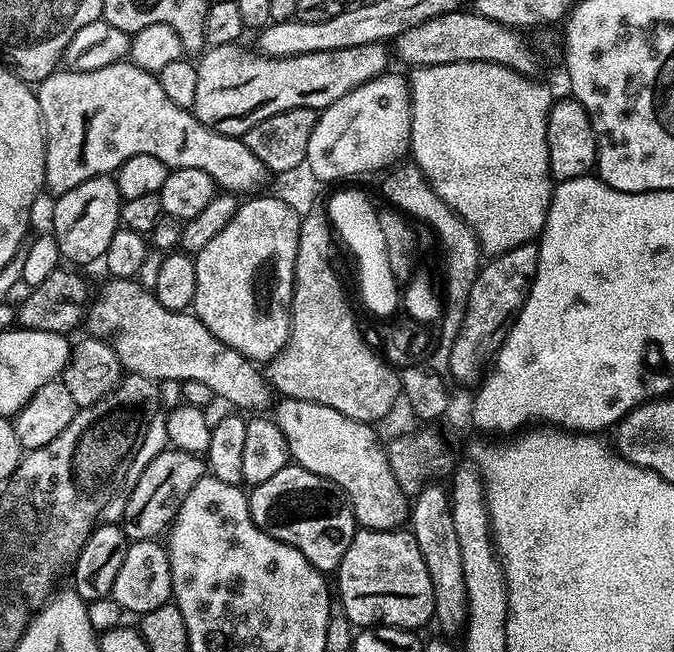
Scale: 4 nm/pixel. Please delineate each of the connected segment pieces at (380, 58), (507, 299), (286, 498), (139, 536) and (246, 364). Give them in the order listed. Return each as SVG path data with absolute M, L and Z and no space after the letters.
M383 41L294 57L270 57L255 51L247 52L240 47L227 44L208 48L196 64L198 94L194 115L207 128L221 132L223 136L243 137L250 126L282 110L329 108L338 102L338 98L350 94L350 90L383 75L389 69L389 47Z
M536 242L514 246L514 250L491 257L481 267L478 278L474 278L474 286L470 286L466 314L450 351L449 374L453 381L475 385L485 375L530 294L539 253L540 246Z
M289 462L267 482L248 492L250 514L256 525L270 538L294 546L319 572L335 573L358 530L356 511L347 494L335 482L314 474L295 462Z
M171 446L165 447L165 452L160 452L144 469L140 472L140 477L136 480L136 485L132 488L132 493L128 496L128 501L124 504L124 520L122 527L128 536L129 541L133 540L154 540L161 534L167 533L173 520L176 519L178 510L182 502L186 502L186 494L194 490L194 485L206 475L206 464L200 456L195 456L189 452L183 452Z
M136 278L109 279L104 292L99 293L87 311L87 326L93 337L110 341L122 368L129 373L148 376L157 382L202 382L202 386L210 386L213 397L220 399L221 396L236 410L260 410L268 400L270 385L265 373L261 369L259 372L253 361L210 334L191 311L166 310L155 294L145 291Z

